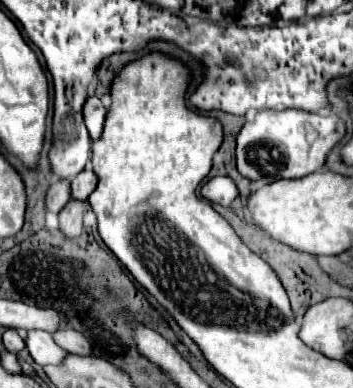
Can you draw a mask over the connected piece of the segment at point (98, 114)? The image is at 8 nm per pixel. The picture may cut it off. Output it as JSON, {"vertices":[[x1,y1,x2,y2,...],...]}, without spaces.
{"vertices":[[89,94,87,100,85,100,83,118,85,118,85,126,87,126,93,140,97,140,101,136,101,132,103,132,105,112,107,112,107,108,103,106,103,102,95,94]]}

